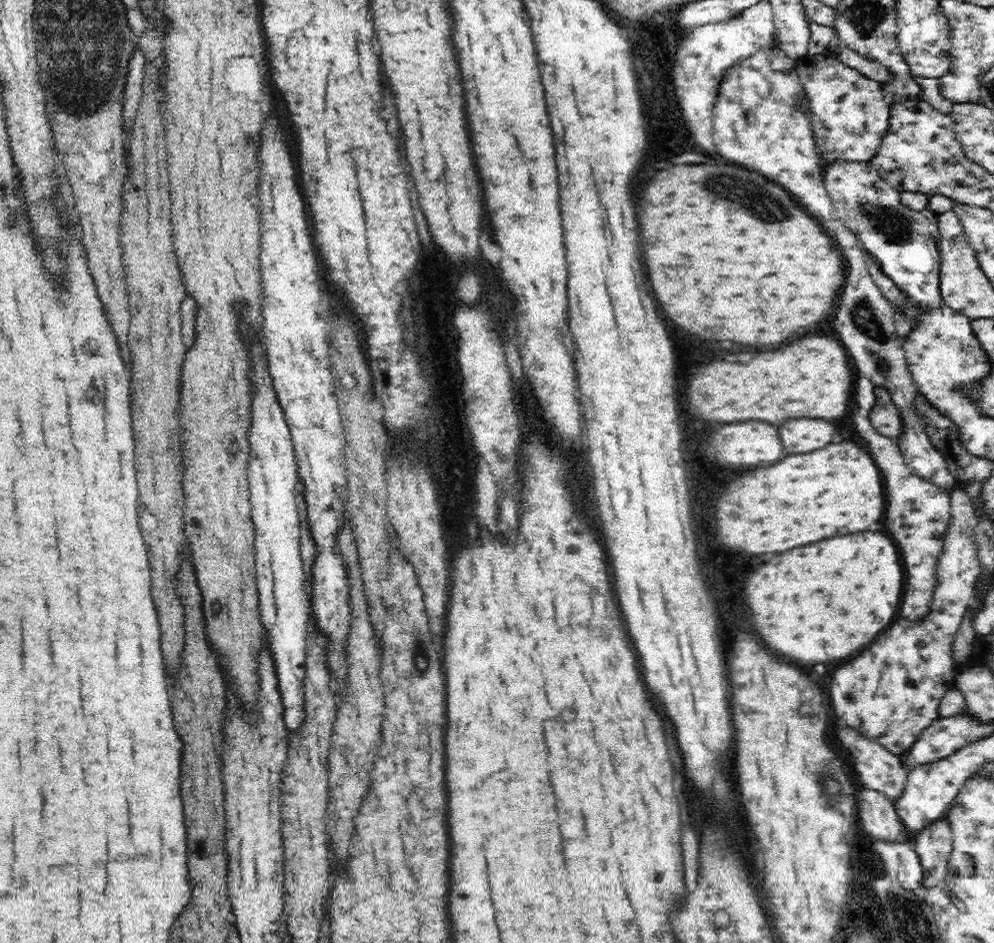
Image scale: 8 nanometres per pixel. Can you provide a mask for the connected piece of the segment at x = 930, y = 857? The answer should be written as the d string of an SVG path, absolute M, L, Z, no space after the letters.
M940 818L916 832L914 849L926 867L926 885L933 887L947 877L947 868L953 849L950 821Z

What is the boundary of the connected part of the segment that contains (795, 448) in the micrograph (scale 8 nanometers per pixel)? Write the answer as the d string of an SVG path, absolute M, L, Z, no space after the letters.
M788 420L782 426L782 438L786 442L788 452L794 454L806 454L806 452L816 452L825 446L832 444L834 438L838 436L839 430L836 424L828 420Z

